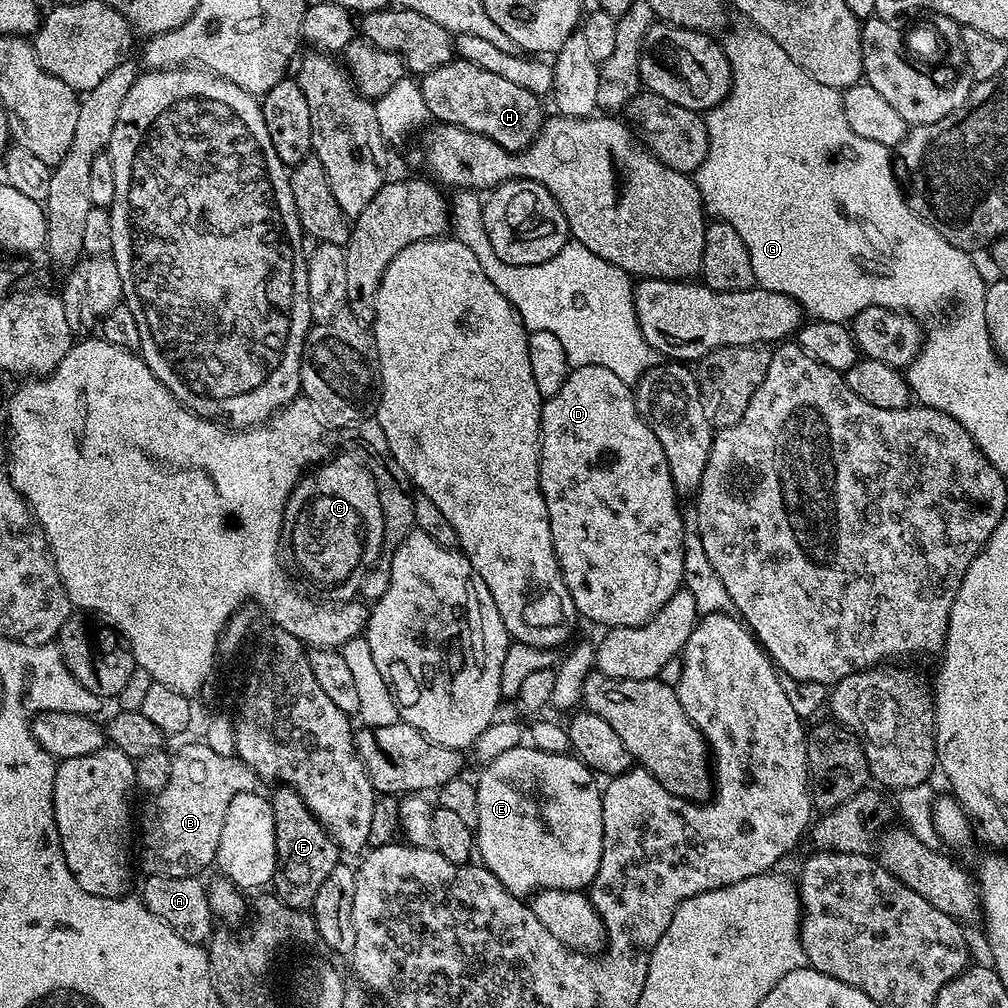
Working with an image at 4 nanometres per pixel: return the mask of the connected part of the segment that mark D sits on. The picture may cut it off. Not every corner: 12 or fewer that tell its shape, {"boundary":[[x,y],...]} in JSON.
{"boundary":[[606,366],[540,410],[576,611],[642,626],[685,583],[662,442]]}

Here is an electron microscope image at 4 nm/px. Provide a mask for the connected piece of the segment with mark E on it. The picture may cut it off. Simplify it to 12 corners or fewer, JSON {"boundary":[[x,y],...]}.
{"boundary":[[572,754],[485,763],[474,848],[506,891],[587,889],[602,788]]}

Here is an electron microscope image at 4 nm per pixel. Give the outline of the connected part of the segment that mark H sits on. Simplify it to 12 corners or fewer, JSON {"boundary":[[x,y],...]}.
{"boundary":[[453,58],[418,80],[428,115],[527,148],[541,97]]}

